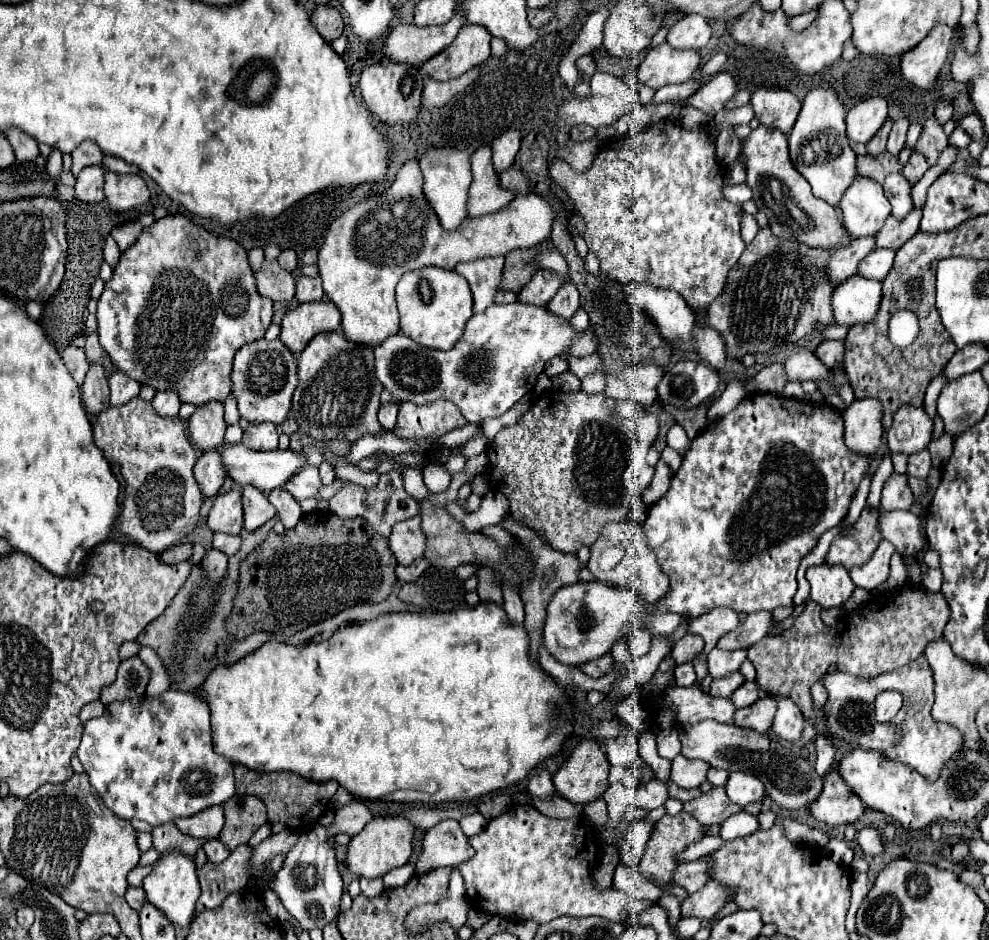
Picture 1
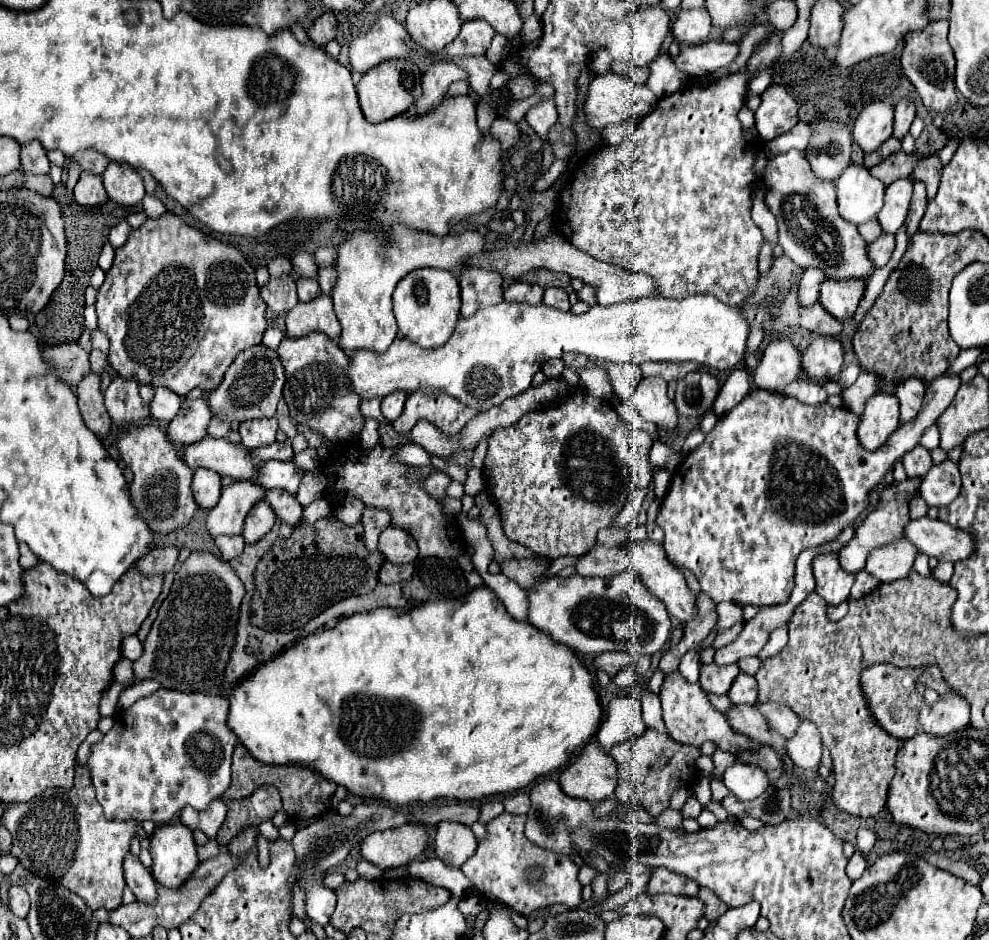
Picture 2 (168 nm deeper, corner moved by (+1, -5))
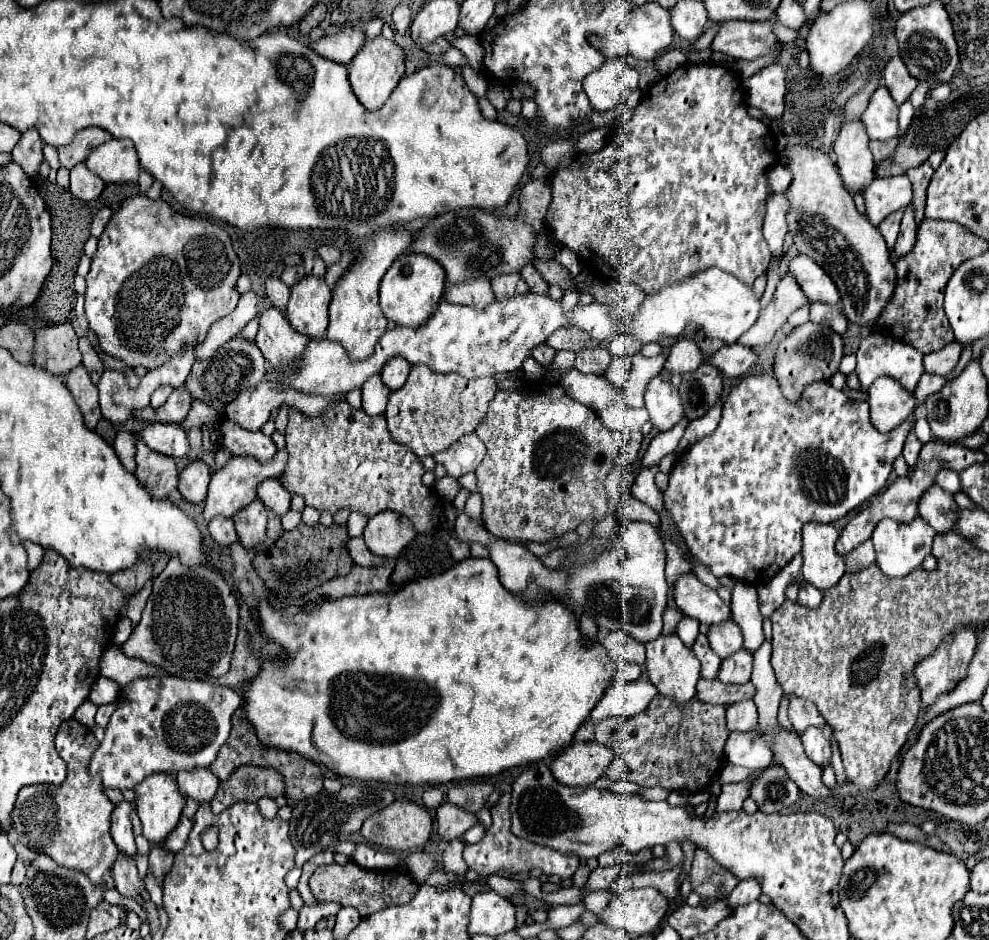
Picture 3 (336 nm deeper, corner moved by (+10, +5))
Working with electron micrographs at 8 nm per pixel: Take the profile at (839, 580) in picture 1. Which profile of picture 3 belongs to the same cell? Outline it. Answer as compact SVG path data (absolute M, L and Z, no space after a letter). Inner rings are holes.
M805 523L803 527L801 575L817 589L837 585L845 573L845 559L835 551L837 539L839 529L833 523Z

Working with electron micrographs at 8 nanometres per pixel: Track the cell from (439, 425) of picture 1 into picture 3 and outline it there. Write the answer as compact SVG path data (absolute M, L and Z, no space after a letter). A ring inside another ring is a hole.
M425 365L411 369L405 385L391 391L389 405L385 409L385 419L393 441L411 447L421 459L447 449L461 435L475 431L487 415L489 403L497 393L495 377L465 379L461 375L435 375Z

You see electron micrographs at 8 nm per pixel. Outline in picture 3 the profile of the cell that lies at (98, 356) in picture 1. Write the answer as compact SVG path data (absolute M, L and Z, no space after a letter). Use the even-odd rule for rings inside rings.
M81 337L81 339L79 339L79 349L81 349L81 353L83 353L83 365L87 367L87 371L89 371L89 375L91 375L91 381L93 381L93 383L99 383L101 373L105 371L105 367L103 367L101 359L97 357L97 353L95 353L95 349L93 349L93 345L89 343L87 337Z

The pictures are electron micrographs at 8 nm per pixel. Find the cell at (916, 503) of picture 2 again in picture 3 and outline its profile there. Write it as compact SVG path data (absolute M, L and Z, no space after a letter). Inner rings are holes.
M937 485L931 487L919 501L919 517L939 533L951 531L957 521L957 503L953 499L953 493Z

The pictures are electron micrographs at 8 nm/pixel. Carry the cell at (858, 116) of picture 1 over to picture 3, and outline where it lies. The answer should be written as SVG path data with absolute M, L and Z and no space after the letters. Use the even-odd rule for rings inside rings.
M881 85L871 101L869 107L865 109L865 113L861 115L867 131L869 131L869 139L879 139L879 141L887 141L899 135L899 105L893 101L889 89L885 85Z

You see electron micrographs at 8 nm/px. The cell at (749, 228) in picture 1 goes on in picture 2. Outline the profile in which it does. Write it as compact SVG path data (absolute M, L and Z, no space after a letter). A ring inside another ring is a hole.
M764 239L762 241L762 251L760 251L760 255L758 255L758 265L760 265L760 273L766 273L768 269L770 269L770 265L772 265L772 245Z

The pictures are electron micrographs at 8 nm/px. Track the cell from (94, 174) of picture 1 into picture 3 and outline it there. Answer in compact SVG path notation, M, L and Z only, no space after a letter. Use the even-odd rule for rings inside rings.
M79 163L71 169L71 193L81 201L95 201L105 187L105 181L93 175L85 163Z

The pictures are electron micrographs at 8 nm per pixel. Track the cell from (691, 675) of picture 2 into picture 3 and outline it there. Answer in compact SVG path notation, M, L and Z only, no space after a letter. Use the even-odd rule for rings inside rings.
M683 615L683 619L677 625L677 635L681 637L681 641L687 647L691 647L693 641L695 641L695 637L699 635L699 623L697 623L697 619L687 619L687 615Z

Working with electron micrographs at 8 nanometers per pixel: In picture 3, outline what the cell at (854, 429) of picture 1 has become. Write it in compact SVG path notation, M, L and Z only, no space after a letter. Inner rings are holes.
M889 375L877 377L869 387L869 405L871 405L871 423L877 431L889 433L905 419L911 419L917 407L915 395L909 395L901 383L889 379Z

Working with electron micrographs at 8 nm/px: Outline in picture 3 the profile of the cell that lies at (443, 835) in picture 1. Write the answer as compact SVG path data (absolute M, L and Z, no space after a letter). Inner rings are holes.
M449 801L437 807L437 825L439 825L437 831L447 841L453 841L453 839L461 837L475 823L477 823L475 813L465 811L463 807L457 807Z

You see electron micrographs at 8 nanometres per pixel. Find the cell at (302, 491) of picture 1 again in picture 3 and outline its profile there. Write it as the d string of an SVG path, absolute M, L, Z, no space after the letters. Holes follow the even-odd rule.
M221 417L219 427L223 431L221 445L229 449L233 455L253 455L259 461L267 461L277 451L271 437L263 435L261 431L245 431L243 427L237 427L237 423L225 417Z

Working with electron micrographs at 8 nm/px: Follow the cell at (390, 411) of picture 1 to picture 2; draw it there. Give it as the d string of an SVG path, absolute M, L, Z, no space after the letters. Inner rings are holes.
M398 391L398 393L390 393L384 401L382 401L382 415L388 423L394 423L396 417L402 413L404 409L404 401L406 401L406 393Z

